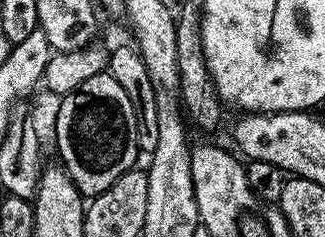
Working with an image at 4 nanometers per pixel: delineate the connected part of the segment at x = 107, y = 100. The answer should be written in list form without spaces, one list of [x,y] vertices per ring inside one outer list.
[[[108,73],[88,77],[80,89],[61,96],[58,116],[54,119],[54,139],[58,142],[58,155],[61,166],[66,168],[70,180],[84,197],[99,195],[111,187],[121,175],[128,173],[140,158],[138,138],[136,137],[136,113],[132,109],[132,101],[128,101],[128,93],[124,93],[124,85],[116,81]]]

